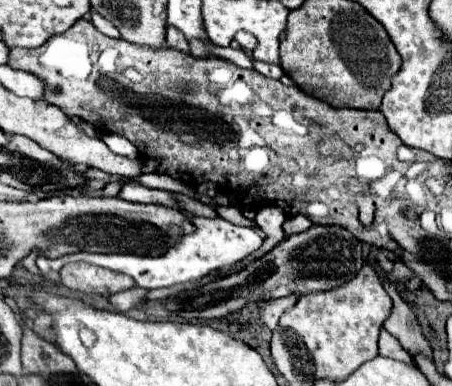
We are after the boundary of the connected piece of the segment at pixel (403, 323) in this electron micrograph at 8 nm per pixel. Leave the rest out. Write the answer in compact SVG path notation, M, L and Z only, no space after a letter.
M382 278L382 284L386 288L386 292L390 294L392 298L392 312L390 316L386 318L384 322L384 328L396 336L400 340L400 344L414 356L418 352L426 354L428 358L432 358L432 350L430 350L430 344L428 340L422 336L422 330L420 330L420 324L412 312L412 308L402 300L402 296L398 294L396 290L396 284Z

